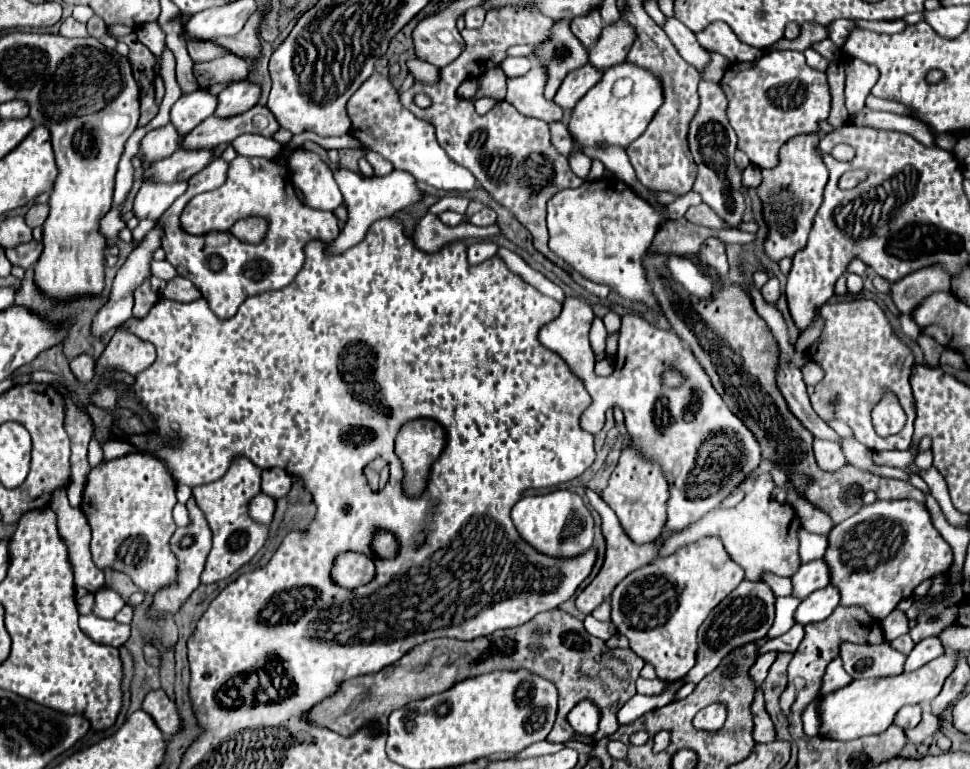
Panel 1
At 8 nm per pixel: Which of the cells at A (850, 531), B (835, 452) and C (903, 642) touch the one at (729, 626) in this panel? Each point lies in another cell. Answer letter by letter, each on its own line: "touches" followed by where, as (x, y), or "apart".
A: apart
B: apart
C: apart

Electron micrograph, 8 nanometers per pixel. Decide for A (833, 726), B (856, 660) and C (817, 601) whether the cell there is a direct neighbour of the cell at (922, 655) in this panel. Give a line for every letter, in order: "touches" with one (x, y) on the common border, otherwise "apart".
A: touches (926, 663)
B: touches (903, 664)
C: apart

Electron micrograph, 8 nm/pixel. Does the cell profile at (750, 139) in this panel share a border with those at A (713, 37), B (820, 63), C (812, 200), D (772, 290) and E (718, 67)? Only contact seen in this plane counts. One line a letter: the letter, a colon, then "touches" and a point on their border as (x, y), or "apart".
A: touches (749, 61)
B: touches (809, 65)
C: touches (784, 143)
D: apart
E: touches (724, 73)

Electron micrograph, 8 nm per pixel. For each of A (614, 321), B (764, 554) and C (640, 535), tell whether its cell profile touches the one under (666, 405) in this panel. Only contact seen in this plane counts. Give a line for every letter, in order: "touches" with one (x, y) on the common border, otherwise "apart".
A: touches (621, 324)
B: touches (692, 523)
C: touches (664, 476)

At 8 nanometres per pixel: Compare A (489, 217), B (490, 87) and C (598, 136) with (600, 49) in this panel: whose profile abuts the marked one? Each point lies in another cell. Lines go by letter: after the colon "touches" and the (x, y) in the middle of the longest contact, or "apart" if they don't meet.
A: apart
B: apart
C: touches (614, 65)

